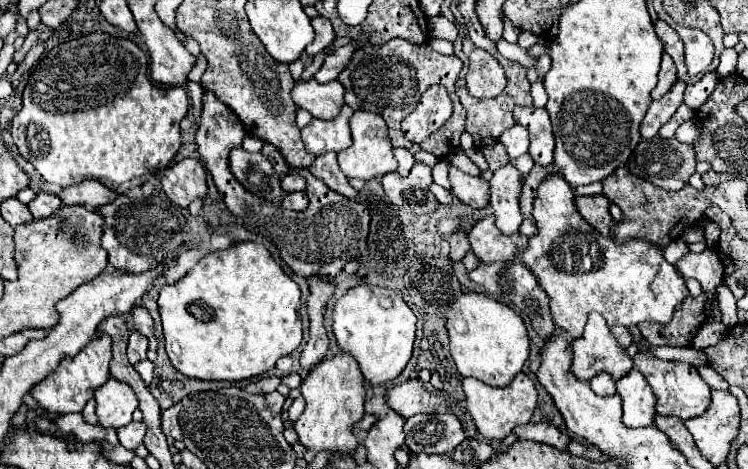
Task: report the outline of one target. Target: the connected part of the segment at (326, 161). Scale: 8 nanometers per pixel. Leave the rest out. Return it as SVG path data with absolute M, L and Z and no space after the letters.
M323 153L315 159L315 163L309 167L309 171L321 179L327 187L331 187L333 191L349 197L349 199L355 199L357 197L357 189L349 185L349 179L341 173L339 165L337 165L337 157L335 153Z

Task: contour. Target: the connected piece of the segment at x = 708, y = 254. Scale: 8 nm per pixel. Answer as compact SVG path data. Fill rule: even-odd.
M707 249L703 253L687 253L679 263L677 269L681 271L683 277L695 277L703 291L707 291L711 295L709 303L707 303L707 313L711 317L711 321L719 321L721 313L717 309L717 285L723 281L723 265L721 259L717 257L715 251Z

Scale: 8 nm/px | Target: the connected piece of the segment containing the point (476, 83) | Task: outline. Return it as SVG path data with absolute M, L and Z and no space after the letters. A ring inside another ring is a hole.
M469 37L463 39L463 53L469 57L469 71L465 75L467 89L473 97L497 97L505 89L505 73L497 59L487 51L477 49Z

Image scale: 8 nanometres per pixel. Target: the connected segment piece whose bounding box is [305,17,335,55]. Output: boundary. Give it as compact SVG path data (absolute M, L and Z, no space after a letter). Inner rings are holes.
M315 17L311 19L311 25L315 29L315 39L313 43L305 49L309 55L317 55L319 51L323 51L325 47L331 45L331 41L335 39L335 33L333 33L333 27L331 23L325 19L325 17Z

